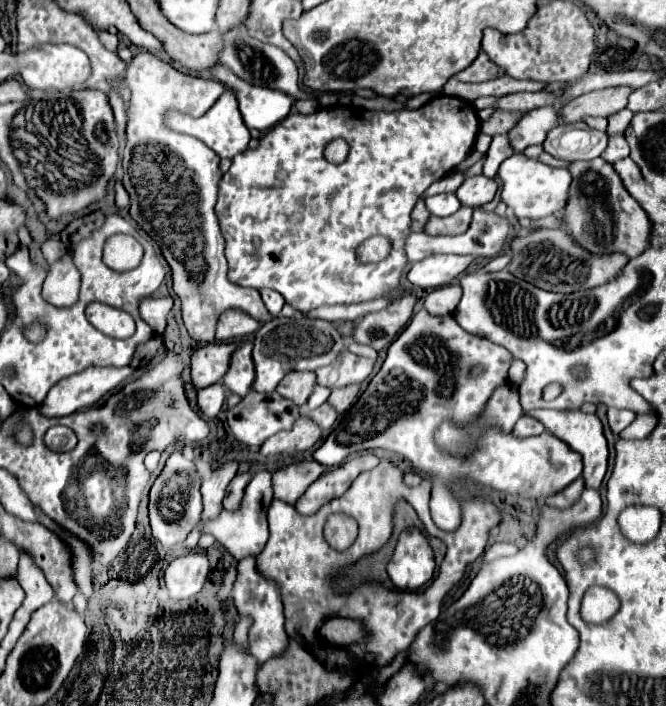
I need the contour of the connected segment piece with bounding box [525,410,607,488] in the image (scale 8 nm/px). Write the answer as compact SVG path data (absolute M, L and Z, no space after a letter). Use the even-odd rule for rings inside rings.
M533 410L525 414L533 416L535 420L541 420L547 432L557 436L559 440L563 440L565 444L569 444L573 450L577 450L583 456L583 478L587 488L601 486L607 472L607 440L605 440L601 420L595 414L585 414L581 410Z

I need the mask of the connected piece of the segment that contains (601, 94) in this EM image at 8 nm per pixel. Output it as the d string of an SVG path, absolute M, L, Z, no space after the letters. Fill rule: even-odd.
M605 88L605 90L581 94L573 100L569 100L569 104L565 104L565 108L561 108L561 122L565 122L565 124L581 122L587 116L607 118L627 106L629 94L631 94L631 88Z

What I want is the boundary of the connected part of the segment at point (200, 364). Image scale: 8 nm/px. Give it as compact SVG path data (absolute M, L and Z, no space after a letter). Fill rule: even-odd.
M213 342L213 344L197 348L191 356L193 388L199 390L219 382L229 368L229 360L235 348L237 346L231 342Z

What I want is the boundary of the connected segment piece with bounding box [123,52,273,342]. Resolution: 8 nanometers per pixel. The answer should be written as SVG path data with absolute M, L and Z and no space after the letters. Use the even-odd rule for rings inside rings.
M141 52L127 64L125 84L131 90L131 98L127 102L129 120L127 144L123 150L123 186L131 196L131 218L159 244L163 258L171 266L173 292L181 300L181 314L189 336L197 342L213 342L217 318L229 308L245 310L259 322L269 322L273 316L267 312L261 294L253 288L241 288L227 280L227 260L223 254L225 242L219 232L219 222L213 210L217 202L219 180L223 176L219 170L219 156L211 148L201 144L201 140L179 132L171 132L163 126L163 112L169 108L177 108L191 116L203 116L223 94L225 86L211 78L187 76L151 52Z

